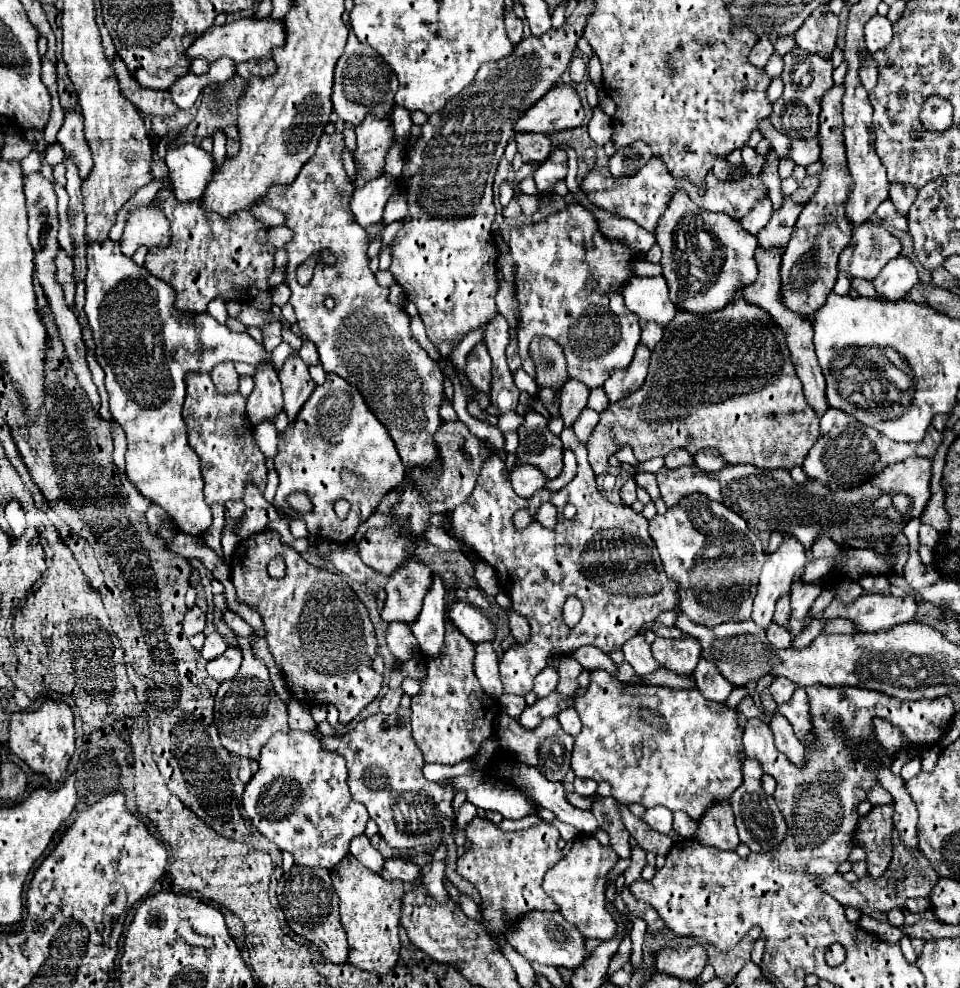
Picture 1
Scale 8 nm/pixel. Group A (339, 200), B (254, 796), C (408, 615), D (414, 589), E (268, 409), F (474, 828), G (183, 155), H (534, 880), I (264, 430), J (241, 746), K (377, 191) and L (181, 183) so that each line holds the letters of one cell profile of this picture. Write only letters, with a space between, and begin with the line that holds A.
A
B
C D
E
F H
G L
I
J
K

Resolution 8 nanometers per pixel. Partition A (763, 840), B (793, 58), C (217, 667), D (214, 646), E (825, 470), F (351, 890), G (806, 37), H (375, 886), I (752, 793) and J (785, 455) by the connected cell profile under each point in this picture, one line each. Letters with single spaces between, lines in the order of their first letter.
A I
B
C
D
E
F H
G
J

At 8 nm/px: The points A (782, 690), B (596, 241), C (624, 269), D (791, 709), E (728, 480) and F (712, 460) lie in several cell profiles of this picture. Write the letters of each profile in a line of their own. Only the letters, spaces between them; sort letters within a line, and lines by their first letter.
A
B C
D
E
F

